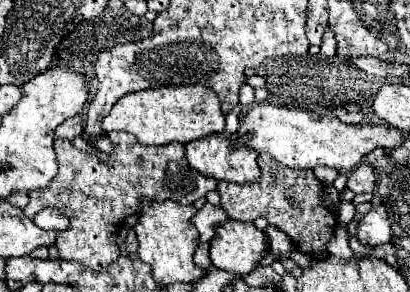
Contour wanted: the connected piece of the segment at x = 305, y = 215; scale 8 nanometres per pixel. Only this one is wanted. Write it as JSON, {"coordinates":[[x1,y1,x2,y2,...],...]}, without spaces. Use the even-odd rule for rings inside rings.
{"coordinates":[[259,154,257,158,261,168,261,178,255,184,231,184,219,182,217,190,221,194,221,206,233,220,253,222,257,216,265,216,269,224,283,230,295,244,295,248,311,258,327,258,327,244,333,238,337,218,327,208,323,200,323,184,315,178,313,170,307,168,287,168,273,160,267,154],[287,196,295,200,295,206,287,202]]}

